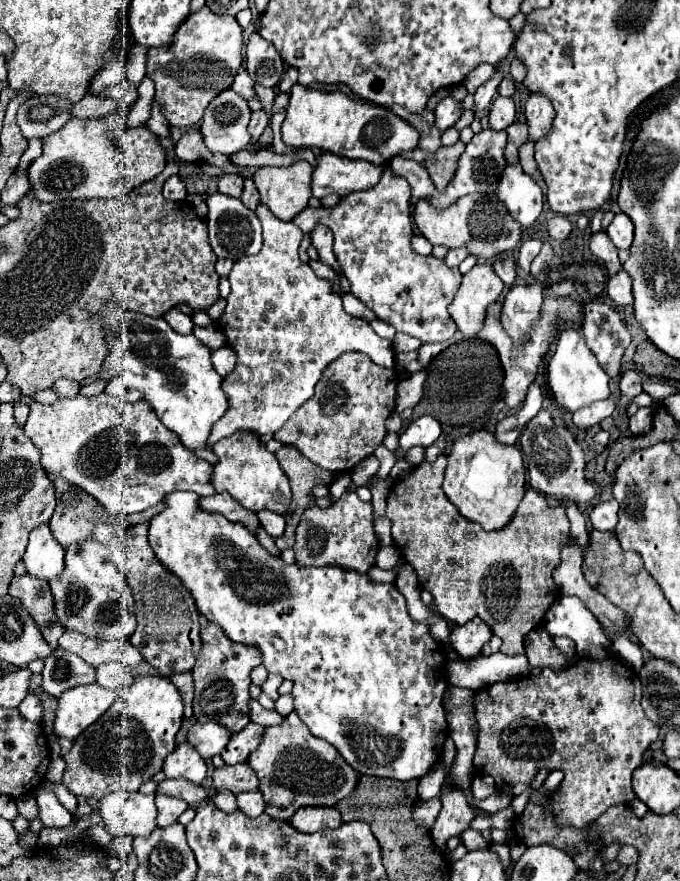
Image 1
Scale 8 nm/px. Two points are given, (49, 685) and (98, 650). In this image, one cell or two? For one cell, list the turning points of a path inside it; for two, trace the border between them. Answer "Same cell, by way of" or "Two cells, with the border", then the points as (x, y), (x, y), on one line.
Two cells, with the border (59, 646), (64, 651), (75, 653), (95, 668)

